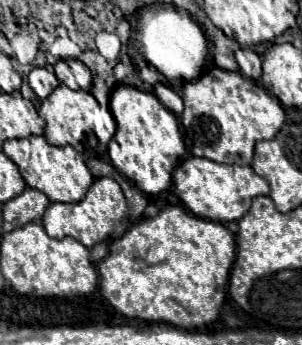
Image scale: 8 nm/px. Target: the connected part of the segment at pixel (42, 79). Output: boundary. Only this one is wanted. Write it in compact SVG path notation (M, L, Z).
M34 67L28 75L28 83L40 99L46 99L60 85L56 75L50 69L44 69L44 67Z

